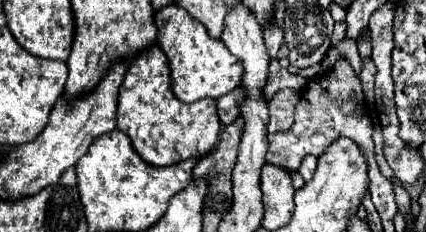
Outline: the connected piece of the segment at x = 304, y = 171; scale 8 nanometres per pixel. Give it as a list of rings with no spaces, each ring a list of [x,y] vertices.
[[[306,156],[306,158],[302,160],[302,166],[300,166],[298,172],[302,174],[304,180],[310,180],[312,174],[314,174],[314,170],[316,170],[316,158],[314,158],[314,156]]]

